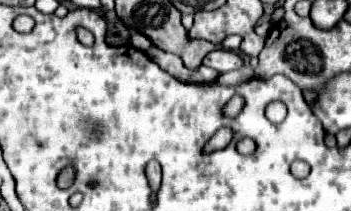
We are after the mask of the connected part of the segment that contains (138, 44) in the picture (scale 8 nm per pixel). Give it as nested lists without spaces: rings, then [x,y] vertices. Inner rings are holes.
[[[128,30],[130,32],[130,44],[134,46],[134,48],[140,48],[140,50],[148,50],[150,46],[152,46],[152,42],[144,36],[144,34],[138,34],[138,32],[134,32],[134,30]]]

